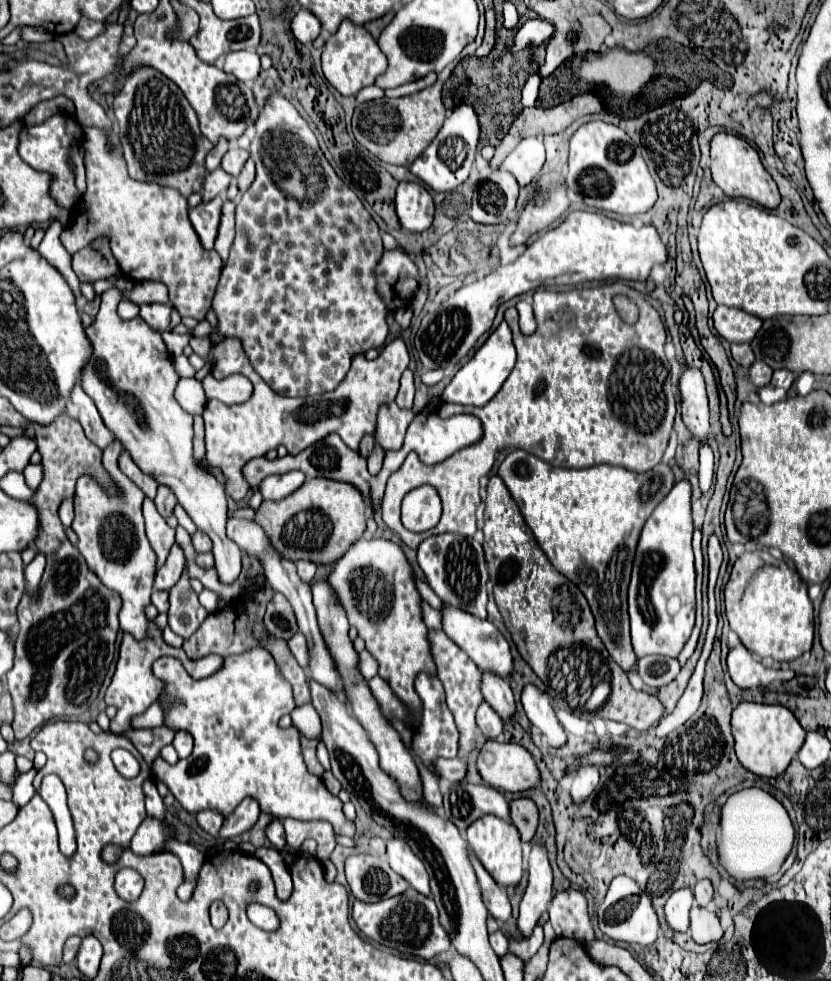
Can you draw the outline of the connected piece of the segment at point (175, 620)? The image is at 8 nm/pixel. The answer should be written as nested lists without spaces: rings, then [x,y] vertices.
[[[185,575],[169,589],[169,627],[183,639],[189,639],[199,625],[209,617],[207,609],[199,603],[197,593],[189,585],[189,575]]]

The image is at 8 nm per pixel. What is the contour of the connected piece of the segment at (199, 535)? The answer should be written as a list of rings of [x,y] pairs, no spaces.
[[[201,529],[195,531],[195,535],[193,535],[193,545],[195,545],[195,551],[197,551],[197,553],[211,551],[211,539],[209,539],[209,535],[203,533]]]

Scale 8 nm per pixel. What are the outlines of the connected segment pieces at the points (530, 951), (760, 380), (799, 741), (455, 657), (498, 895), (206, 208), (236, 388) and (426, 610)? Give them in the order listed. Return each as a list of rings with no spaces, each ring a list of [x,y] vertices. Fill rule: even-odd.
[[[537,925],[533,935],[529,939],[519,939],[519,941],[509,941],[509,953],[521,957],[521,959],[531,959],[539,947],[543,945],[543,927]]]
[[[755,361],[755,363],[751,365],[751,369],[749,369],[749,379],[751,379],[751,383],[757,385],[757,387],[769,385],[771,375],[773,375],[773,369],[771,369],[767,363],[763,363],[763,361]]]
[[[743,701],[733,711],[731,725],[735,751],[741,765],[759,777],[779,777],[805,743],[805,729],[799,725],[795,715],[781,705],[759,705]]]
[[[429,631],[429,641],[431,641],[431,651],[437,663],[437,671],[439,671],[439,679],[445,687],[445,695],[447,695],[447,707],[455,717],[457,729],[459,729],[459,759],[465,759],[473,749],[475,749],[475,735],[477,735],[477,725],[475,725],[475,711],[477,707],[483,703],[483,695],[481,695],[481,671],[477,669],[477,665],[469,659],[469,655],[465,655],[457,643],[453,643],[445,631]]]
[[[471,853],[471,863],[473,863],[473,869],[477,873],[477,879],[479,879],[479,885],[481,885],[481,891],[483,891],[483,903],[485,903],[487,911],[497,921],[507,921],[511,917],[511,905],[509,905],[505,889],[501,889],[493,881],[493,877],[485,871],[485,867],[475,859],[473,853]]]
[[[215,197],[213,201],[195,207],[195,231],[199,233],[205,249],[213,249],[221,217],[221,203],[221,197]]]
[[[211,373],[202,380],[202,386],[207,399],[219,399],[227,405],[243,403],[251,397],[253,385],[243,375],[231,375],[225,379],[215,379]]]
[[[423,601],[423,621],[425,621],[425,625],[429,627],[429,629],[441,629],[441,613],[439,611],[435,611],[429,603],[425,603]]]

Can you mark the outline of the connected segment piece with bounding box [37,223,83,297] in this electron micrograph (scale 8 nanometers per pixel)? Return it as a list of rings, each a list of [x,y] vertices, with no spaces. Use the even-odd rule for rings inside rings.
[[[51,223],[51,227],[45,231],[45,237],[39,245],[39,253],[67,279],[71,291],[75,293],[75,297],[83,297],[81,295],[81,281],[77,279],[77,275],[73,273],[73,269],[69,269],[69,263],[71,263],[71,255],[65,251],[65,247],[61,245],[59,241],[59,235],[63,231],[63,225],[61,223]]]

